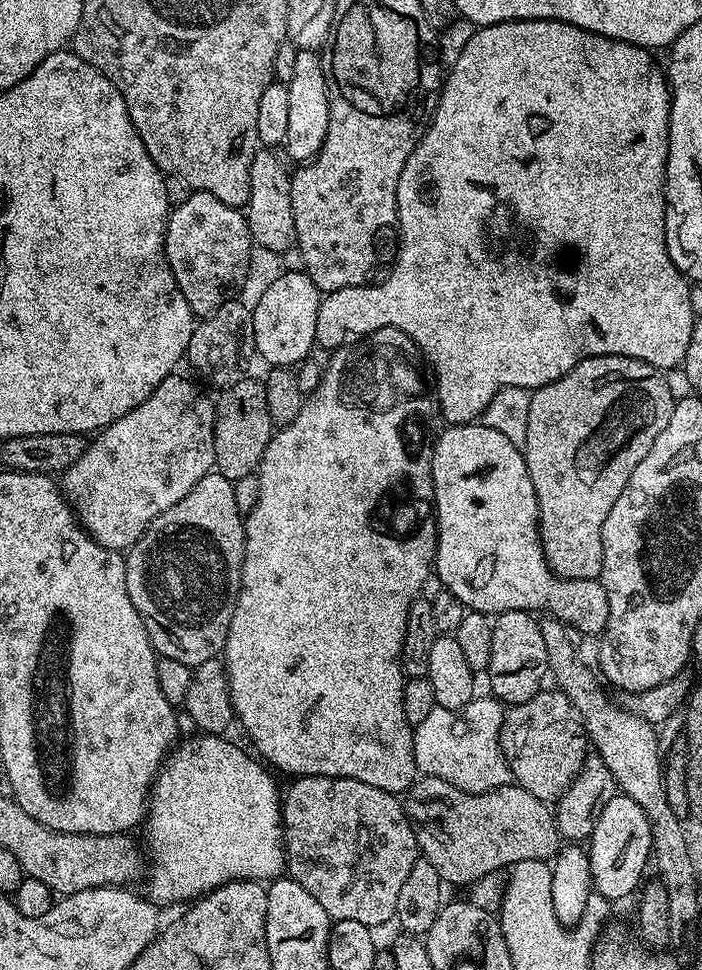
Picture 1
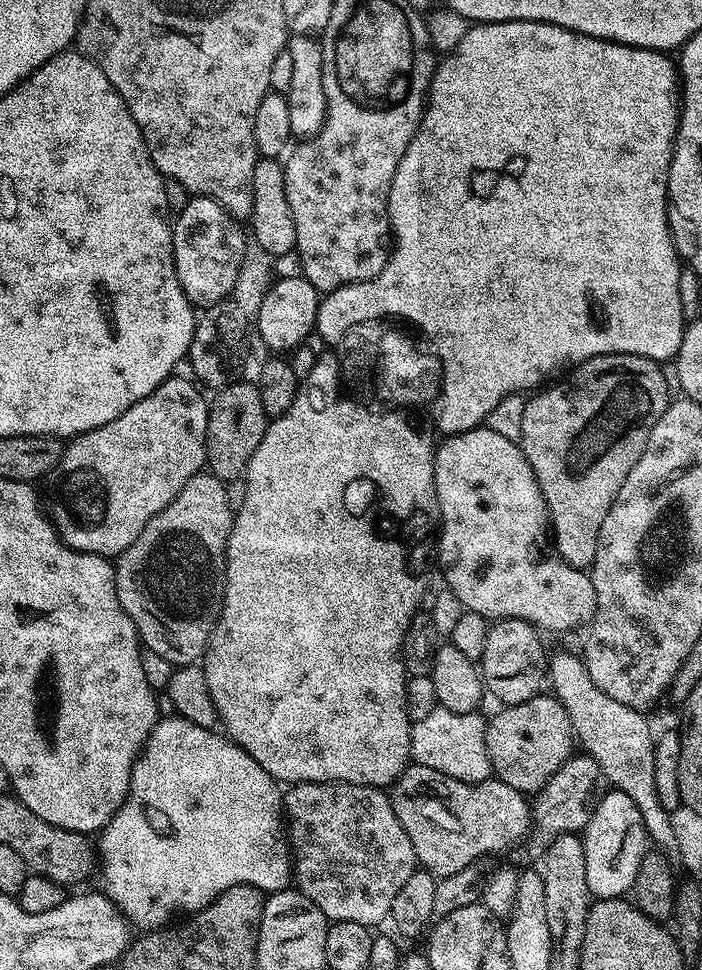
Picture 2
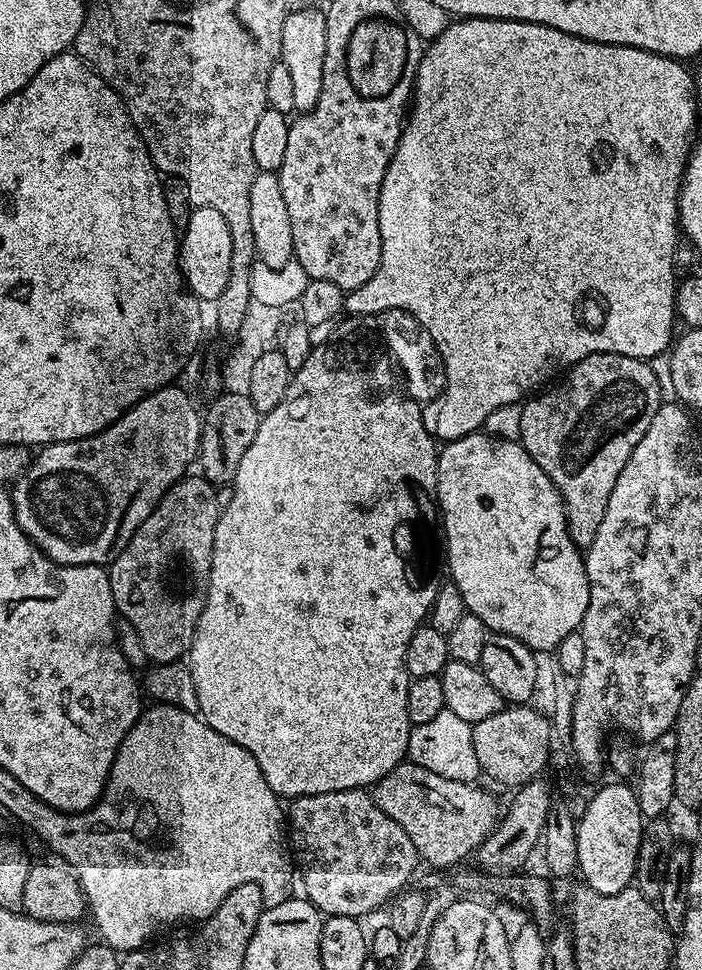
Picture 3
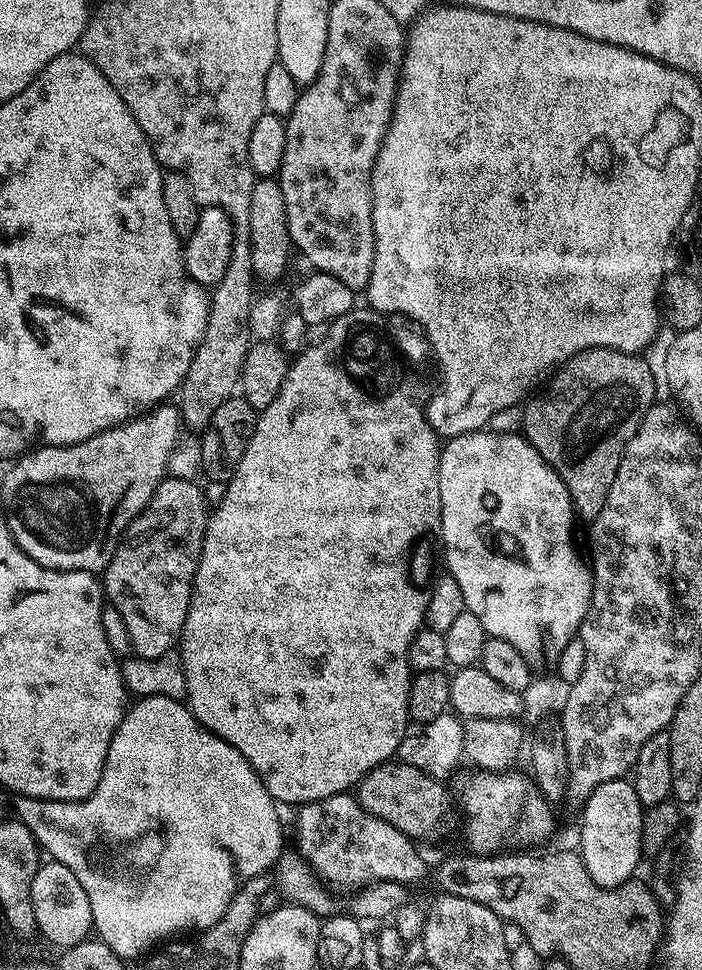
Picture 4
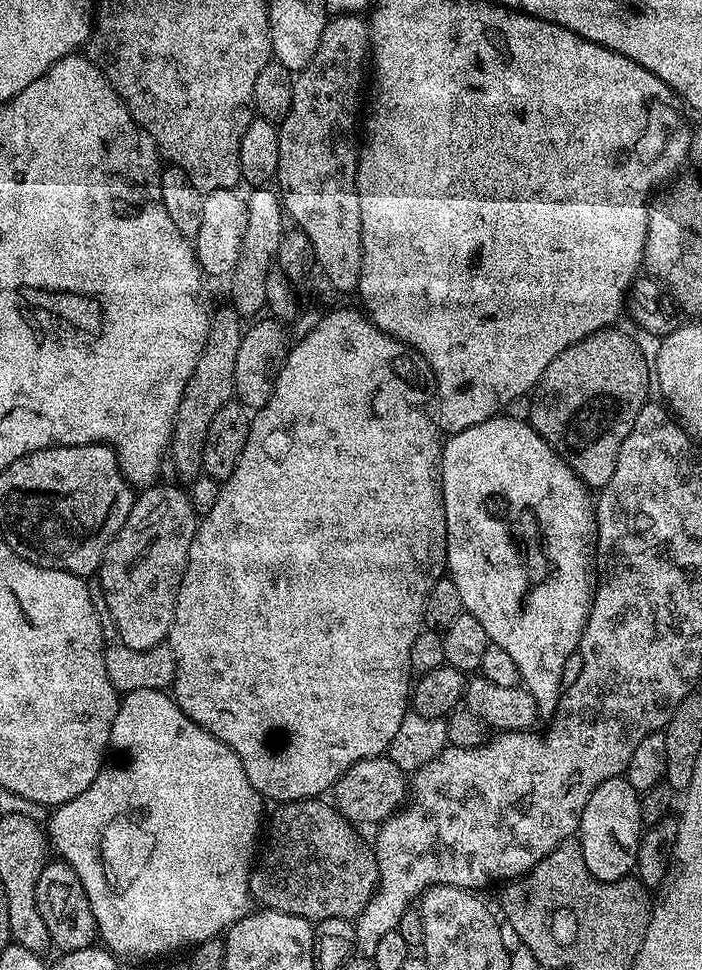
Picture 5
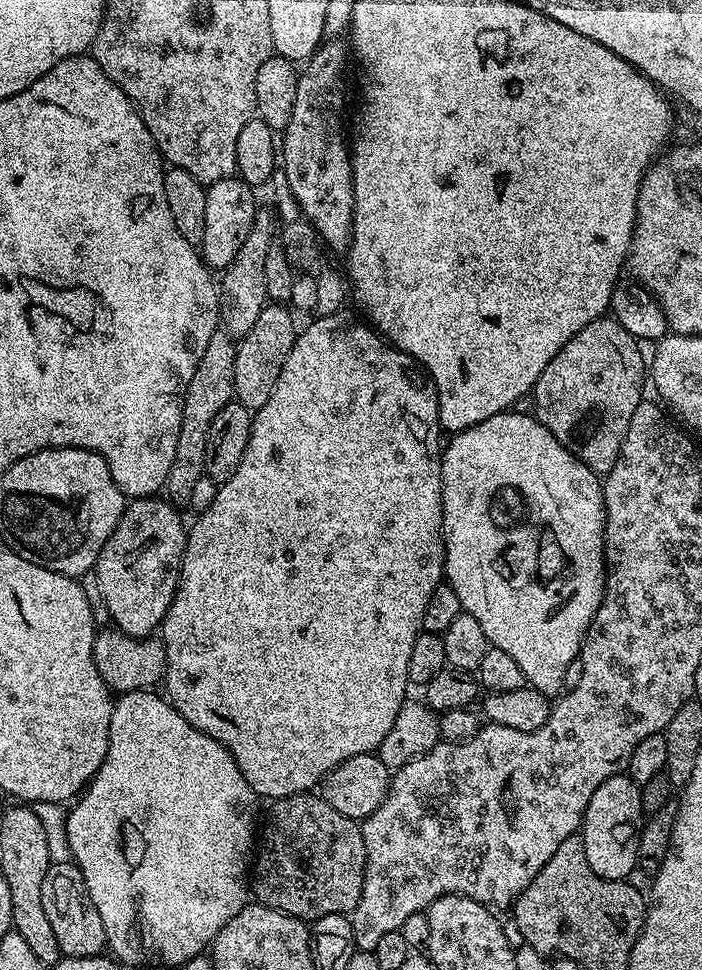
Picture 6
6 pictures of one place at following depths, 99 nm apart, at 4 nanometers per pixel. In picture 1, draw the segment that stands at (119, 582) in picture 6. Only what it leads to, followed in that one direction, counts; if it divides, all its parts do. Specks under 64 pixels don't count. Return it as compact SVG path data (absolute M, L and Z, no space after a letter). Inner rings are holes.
M215 470L207 472L198 482L198 486L194 486L194 490L190 490L190 494L186 494L186 498L182 498L182 502L174 502L174 506L170 506L170 510L166 510L162 514L158 514L158 518L154 518L152 525L143 532L136 544L127 549L124 556L126 594L130 594L130 602L134 602L134 610L138 610L138 614L144 619L144 625L153 648L160 656L174 658L174 662L182 662L187 668L193 670L208 659L217 658L223 653L226 634L230 630L230 618L234 614L236 596L240 593L240 571L244 561L245 517L242 512L240 516L240 500L236 497L236 488L237 485L225 478L221 472Z

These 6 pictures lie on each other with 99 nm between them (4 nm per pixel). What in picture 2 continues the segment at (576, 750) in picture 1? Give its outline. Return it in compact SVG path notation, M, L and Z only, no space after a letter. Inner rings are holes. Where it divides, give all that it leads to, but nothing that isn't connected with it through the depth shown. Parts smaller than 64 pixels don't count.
M541 694L499 710L501 712L493 720L487 721L484 730L486 754L490 754L495 779L506 782L506 786L514 786L514 790L519 792L535 794L573 755L574 737L570 718L551 694Z

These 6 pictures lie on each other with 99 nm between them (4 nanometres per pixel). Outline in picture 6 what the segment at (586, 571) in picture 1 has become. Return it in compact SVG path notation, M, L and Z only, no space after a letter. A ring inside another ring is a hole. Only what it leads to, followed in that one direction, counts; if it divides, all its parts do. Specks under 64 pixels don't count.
M611 315L598 317L590 326L582 326L554 358L550 358L550 366L542 370L538 382L532 387L530 393L536 403L534 413L537 420L570 454L574 454L590 470L597 474L606 474L618 462L618 454L622 450L622 442L626 438L626 430L630 430L630 418L634 418L634 410L642 402L640 396L646 388L646 365L642 362L640 341L635 340L618 321Z

